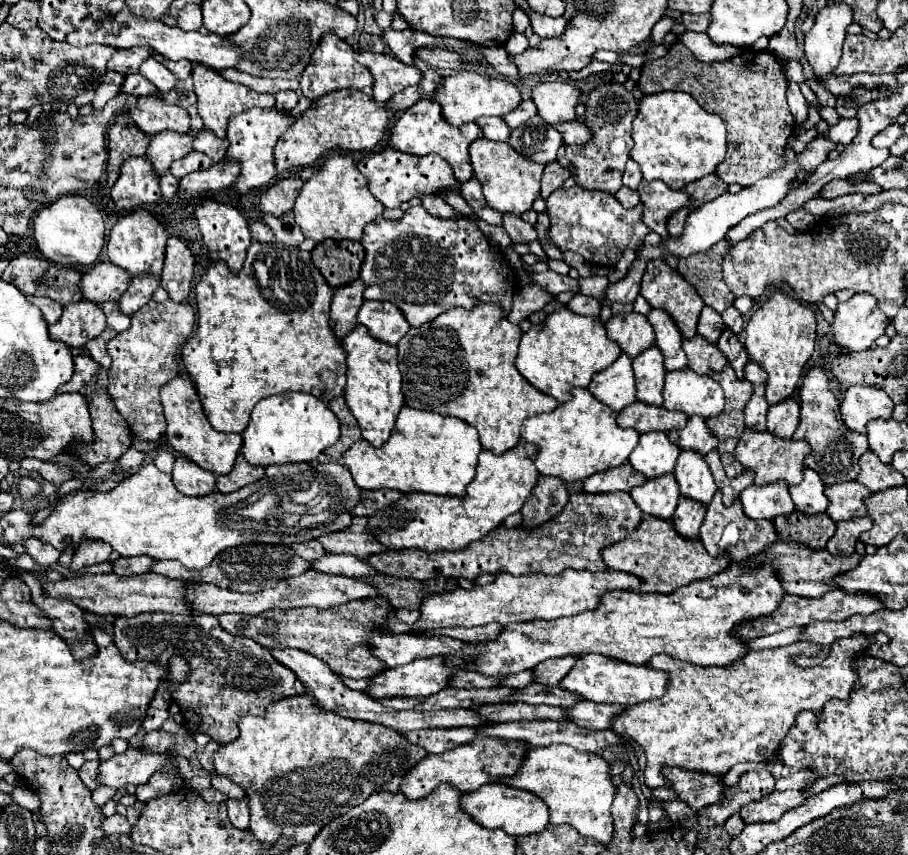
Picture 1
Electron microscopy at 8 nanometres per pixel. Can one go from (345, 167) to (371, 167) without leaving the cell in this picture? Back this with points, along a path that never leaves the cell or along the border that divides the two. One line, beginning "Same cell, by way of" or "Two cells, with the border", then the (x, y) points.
Two cells, with the border (357, 164), (361, 174), (368, 178), (370, 191), (378, 201), (385, 205), (385, 208)

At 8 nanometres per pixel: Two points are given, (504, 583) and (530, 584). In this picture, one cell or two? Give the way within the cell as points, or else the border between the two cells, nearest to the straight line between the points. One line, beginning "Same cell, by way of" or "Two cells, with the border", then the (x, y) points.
Same cell, by way of (517, 582)

